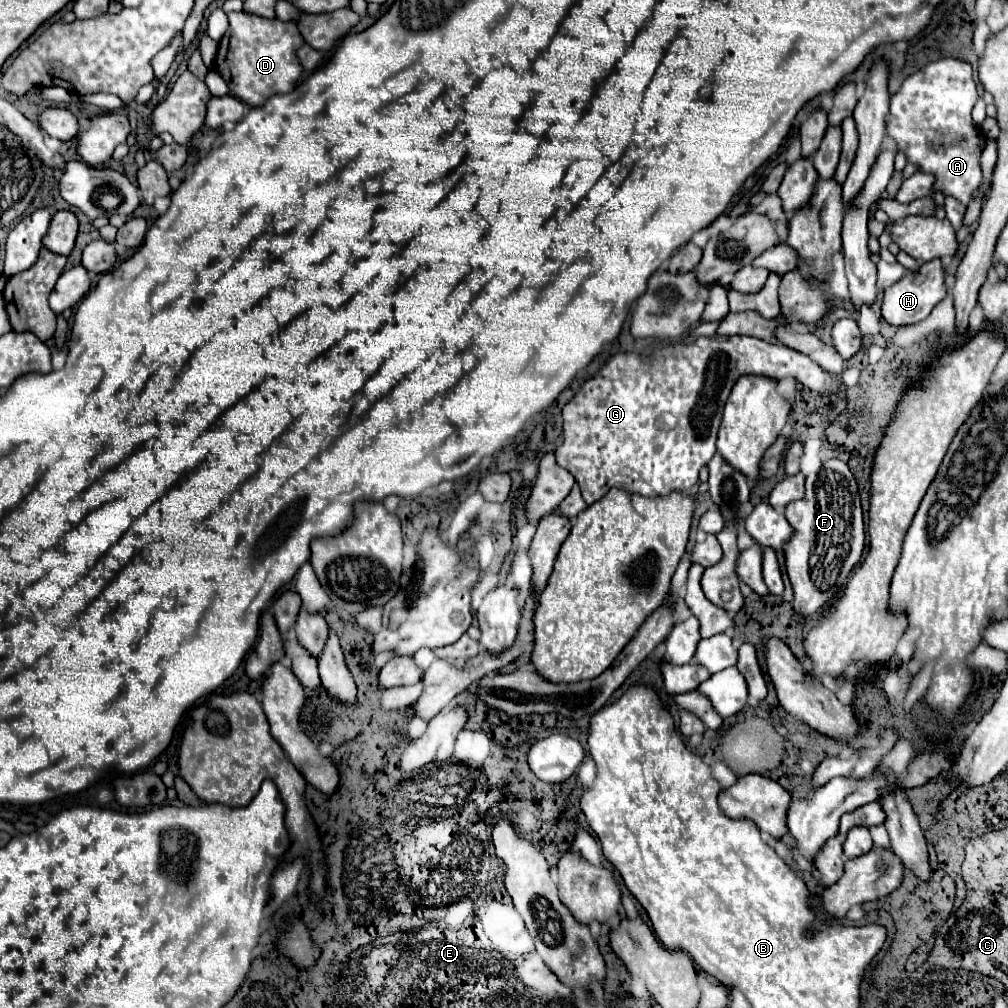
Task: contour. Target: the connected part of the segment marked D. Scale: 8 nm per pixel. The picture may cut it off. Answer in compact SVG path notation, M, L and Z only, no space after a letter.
M230 12L228 20L230 28L218 44L214 68L230 84L230 92L250 106L264 104L276 92L292 92L292 86L302 74L294 50L304 44L296 22L268 20L248 12Z

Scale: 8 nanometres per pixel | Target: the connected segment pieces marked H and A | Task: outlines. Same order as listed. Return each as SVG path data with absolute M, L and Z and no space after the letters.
M934 258L930 262L924 262L916 272L906 274L902 280L892 284L890 288L884 290L884 300L882 300L882 316L888 324L892 326L908 326L908 324L918 324L922 322L932 308L946 296L946 284L944 284L944 266L940 258Z
M942 58L904 80L900 90L890 98L890 120L886 122L888 136L892 136L898 142L898 148L906 152L908 160L916 162L922 168L922 172L936 174L934 190L942 190L944 196L954 196L962 204L970 202L972 192L978 190L982 182L978 144L984 140L984 136L972 122L972 108L976 100L978 90L974 84L970 62L958 58Z

